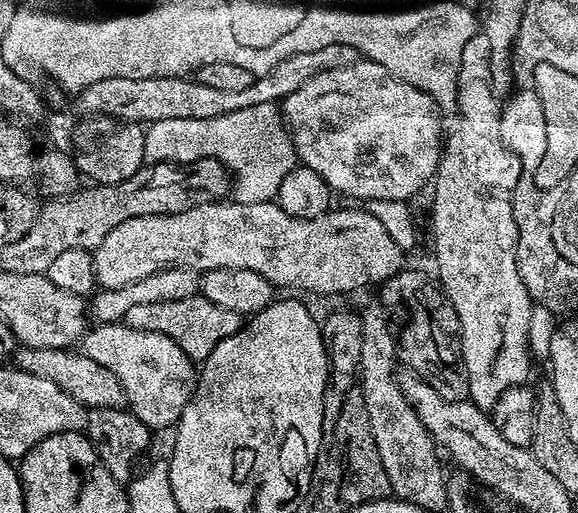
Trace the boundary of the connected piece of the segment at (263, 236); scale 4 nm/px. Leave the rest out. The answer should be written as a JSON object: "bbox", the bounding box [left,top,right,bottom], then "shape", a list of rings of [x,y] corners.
{"bbox":[92,199,407,293],"shape":[[[222,199],[220,201],[212,201],[207,205],[200,205],[199,207],[188,209],[183,213],[172,213],[171,215],[149,215],[143,217],[136,217],[135,219],[127,219],[127,223],[119,223],[119,227],[115,227],[113,231],[99,245],[96,249],[92,250],[93,254],[93,266],[95,267],[95,279],[97,280],[98,286],[101,289],[118,289],[119,287],[127,287],[131,283],[139,283],[139,279],[147,279],[147,275],[155,275],[159,271],[164,269],[192,269],[194,271],[204,271],[206,269],[242,269],[243,271],[255,271],[255,275],[259,275],[263,279],[267,279],[272,283],[274,287],[281,291],[297,291],[293,289],[306,289],[309,293],[353,293],[356,289],[361,289],[364,285],[377,285],[380,286],[387,279],[391,279],[396,273],[402,272],[406,268],[407,262],[405,262],[405,257],[407,257],[406,250],[401,248],[400,243],[396,241],[387,231],[384,220],[378,214],[370,211],[365,207],[357,207],[361,209],[337,209],[334,208],[332,211],[328,211],[322,217],[315,219],[299,219],[292,218],[291,215],[287,215],[286,211],[283,211],[276,200],[264,201],[263,203],[239,203],[238,201],[232,199]]]}

